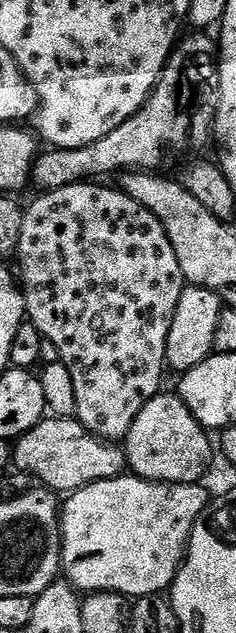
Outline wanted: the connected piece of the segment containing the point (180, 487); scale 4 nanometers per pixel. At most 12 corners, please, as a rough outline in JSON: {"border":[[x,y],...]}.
{"border":[[100,480],[60,506],[61,573],[131,600],[173,587],[211,494]]}

